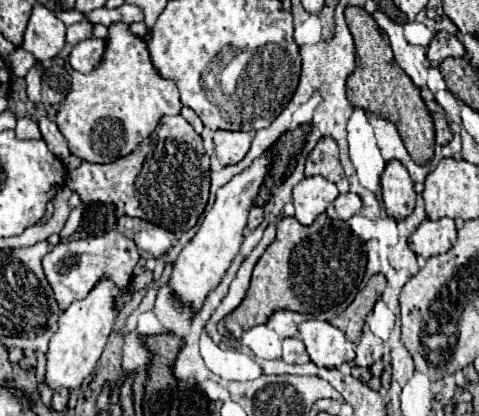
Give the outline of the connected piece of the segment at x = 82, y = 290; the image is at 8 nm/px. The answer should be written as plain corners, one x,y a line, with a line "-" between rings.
111,229
101,236
75,242
61,242
53,246
43,258
43,270
55,292
59,308
67,310
73,300
85,298
105,278
109,278
119,290
127,290
137,262
139,262
139,252
135,242
116,229

